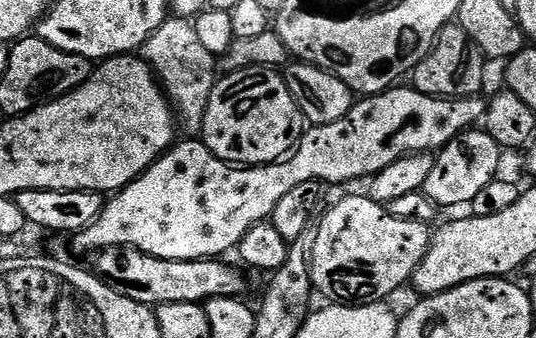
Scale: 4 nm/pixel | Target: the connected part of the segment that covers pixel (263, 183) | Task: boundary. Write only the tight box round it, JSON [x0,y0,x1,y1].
[72,86,487,260]

